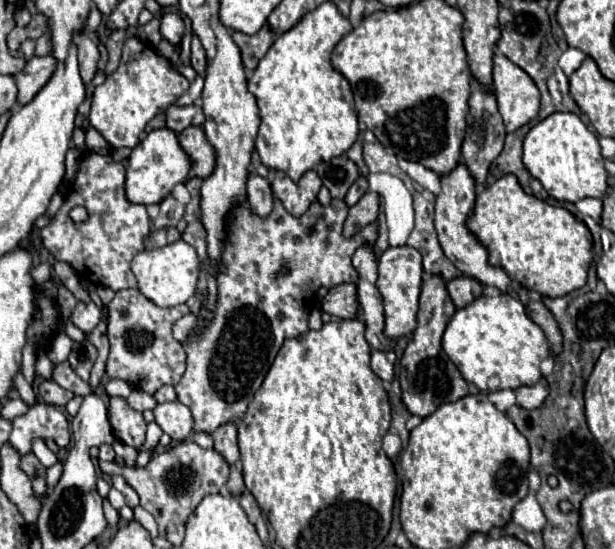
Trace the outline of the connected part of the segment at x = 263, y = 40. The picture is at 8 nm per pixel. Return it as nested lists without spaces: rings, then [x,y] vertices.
[[[268,24],[254,36],[248,36],[242,32],[234,32],[232,36],[234,36],[234,42],[238,44],[238,48],[242,52],[242,62],[244,62],[244,68],[248,72],[252,72],[258,66],[258,62],[262,60],[262,56],[268,52],[268,48],[274,42],[274,32]]]

